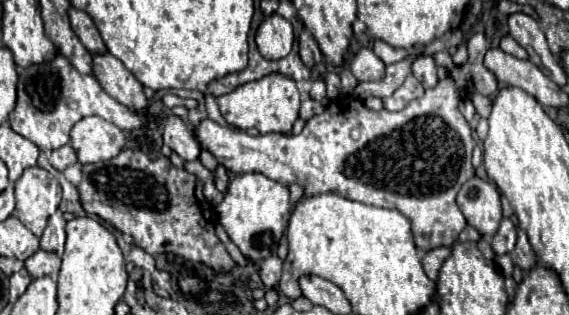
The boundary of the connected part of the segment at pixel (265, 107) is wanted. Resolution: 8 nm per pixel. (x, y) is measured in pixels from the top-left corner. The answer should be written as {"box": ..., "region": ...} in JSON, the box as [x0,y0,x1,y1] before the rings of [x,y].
{"box":[216,74,300,134],"region":[[[268,74],[256,82],[248,82],[232,90],[230,94],[216,98],[220,112],[224,120],[240,130],[258,128],[260,134],[268,132],[280,132],[290,134],[294,122],[298,120],[298,108],[300,108],[300,94],[296,90],[296,82],[292,78],[286,78],[282,74]]]}

